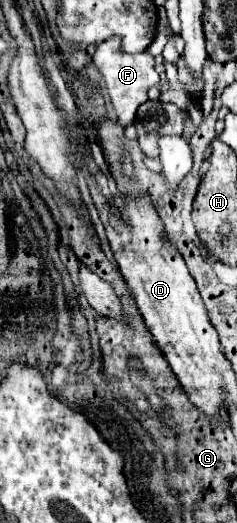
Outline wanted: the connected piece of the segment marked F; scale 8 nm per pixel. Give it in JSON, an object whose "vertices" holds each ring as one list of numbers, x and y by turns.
{"vertices":[[108,38,108,40,104,40,104,42,100,42,96,46,94,64,98,66,98,70,104,76,104,82,106,82,110,100,112,100,112,106,114,106,114,110,118,114,118,124,122,128,130,126,132,120,134,120,134,116,136,116,138,106,148,100,148,90,154,84,160,82,160,76,154,70,154,56,150,52,124,54,122,48,120,48,120,38]]}

